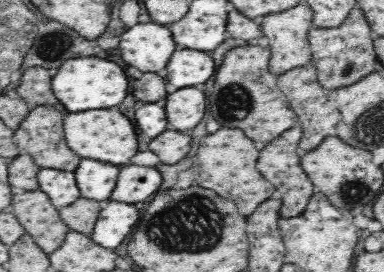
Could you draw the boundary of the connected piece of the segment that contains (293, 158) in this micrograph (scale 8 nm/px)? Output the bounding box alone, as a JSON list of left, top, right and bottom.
[257,128,313,218]

